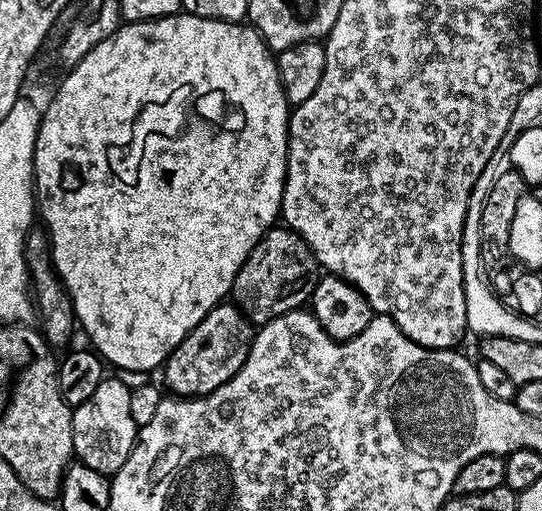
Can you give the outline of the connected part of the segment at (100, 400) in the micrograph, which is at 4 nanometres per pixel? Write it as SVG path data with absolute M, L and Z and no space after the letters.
M111 375L102 379L99 387L95 389L95 393L83 405L73 410L72 443L74 456L78 459L78 462L106 477L112 477L123 467L123 462L130 456L134 441L137 439L139 428L134 418L131 417L130 393L131 389L119 377L112 377Z

